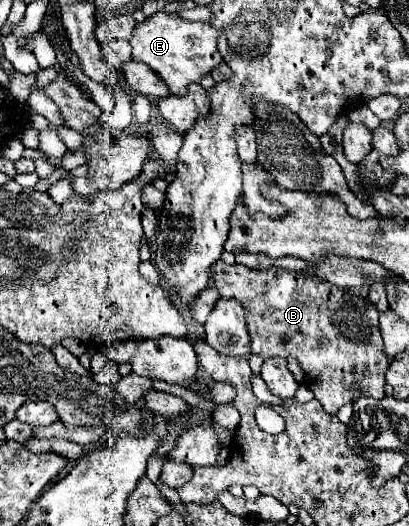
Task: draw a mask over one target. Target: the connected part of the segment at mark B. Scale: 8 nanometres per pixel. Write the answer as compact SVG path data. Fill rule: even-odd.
M224 261L216 263L214 271L214 285L222 297L234 297L242 303L246 321L248 321L248 335L250 335L250 353L268 357L292 357L298 359L306 387L314 393L314 397L322 403L324 411L330 415L342 407L342 381L350 383L350 379L360 381L370 397L382 399L384 397L384 373L390 365L384 343L378 329L378 309L366 297L350 295L344 289L336 289L326 281L316 281L304 277L304 273L290 273L284 269L266 269L266 271L252 271L244 265L228 265Z

